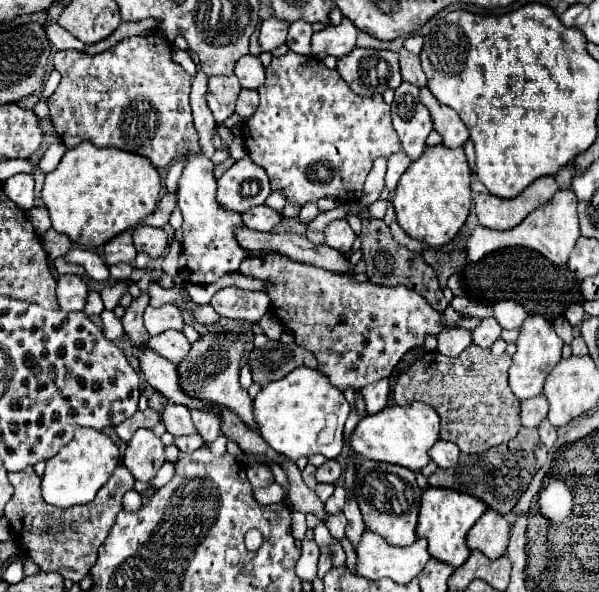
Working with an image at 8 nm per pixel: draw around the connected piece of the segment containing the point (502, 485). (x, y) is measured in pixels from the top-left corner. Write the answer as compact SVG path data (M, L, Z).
M522 427L516 439L500 447L492 447L482 455L462 455L456 467L438 469L434 475L428 477L428 483L434 487L448 487L460 493L474 495L500 515L508 515L514 509L520 495L528 489L530 479L546 461L548 461L548 449L544 447L544 443L540 443L538 429Z

